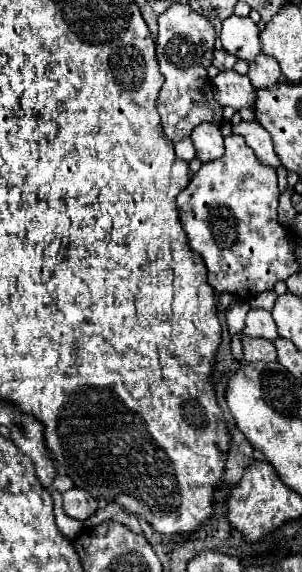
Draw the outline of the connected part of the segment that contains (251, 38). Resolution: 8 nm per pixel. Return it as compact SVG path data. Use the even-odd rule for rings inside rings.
M229 16L227 20L223 20L219 38L229 54L235 54L239 60L251 62L261 52L257 32L257 24L251 18Z

